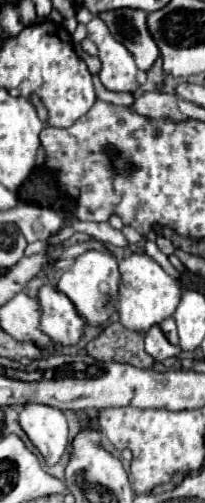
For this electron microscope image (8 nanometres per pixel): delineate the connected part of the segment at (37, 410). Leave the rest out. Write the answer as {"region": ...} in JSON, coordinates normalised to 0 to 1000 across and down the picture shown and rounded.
{"region":[[[122,805],[93,821],[93,845],[220,909],[229,924],[268,924],[317,905],[337,861],[298,813],[239,805]]]}

